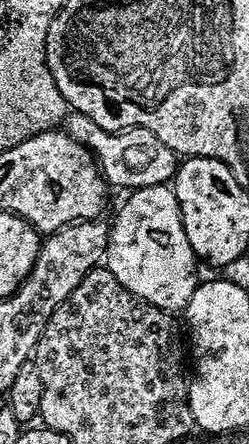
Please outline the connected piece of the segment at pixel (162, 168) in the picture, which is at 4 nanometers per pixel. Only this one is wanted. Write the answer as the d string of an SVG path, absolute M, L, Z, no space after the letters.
M72 111L69 112L62 125L63 131L69 134L78 143L82 144L92 153L104 180L109 186L131 191L140 188L154 187L155 185L168 185L173 180L178 168L177 150L166 147L154 131L134 127L122 129L118 133L111 133L86 115Z

